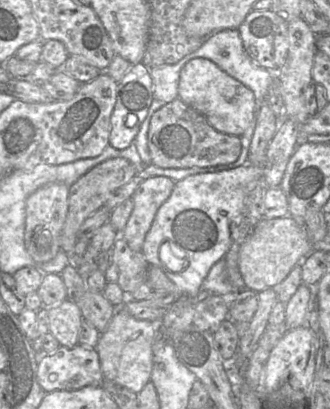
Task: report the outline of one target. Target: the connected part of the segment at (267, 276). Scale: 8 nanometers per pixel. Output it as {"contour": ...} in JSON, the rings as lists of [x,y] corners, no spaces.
{"contour":[[[290,215],[263,218],[241,245],[238,266],[247,289],[261,292],[280,284],[293,267],[313,251],[306,228]]]}

